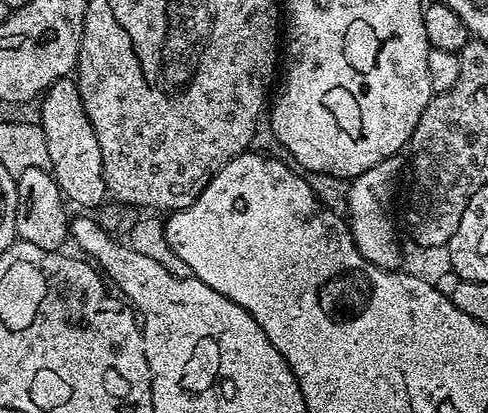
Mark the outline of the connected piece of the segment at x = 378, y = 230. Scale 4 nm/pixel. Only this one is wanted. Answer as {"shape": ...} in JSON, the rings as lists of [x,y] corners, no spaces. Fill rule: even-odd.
{"shape":[[[385,159],[383,163],[377,163],[372,169],[356,176],[349,184],[344,208],[344,215],[350,224],[350,232],[359,253],[369,263],[387,269],[397,268],[402,261],[400,236],[398,237],[394,219],[390,216],[390,202],[394,199],[394,165],[394,159]]]}

